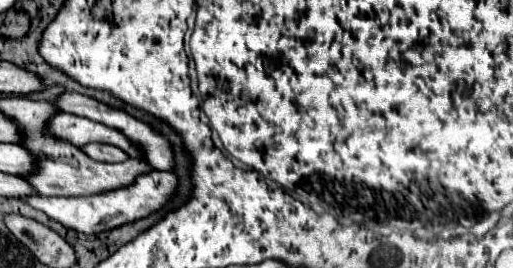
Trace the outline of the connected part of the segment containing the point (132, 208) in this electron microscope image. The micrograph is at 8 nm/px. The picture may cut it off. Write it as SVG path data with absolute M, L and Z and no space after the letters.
M152 171L146 175L140 175L134 185L116 189L110 193L100 193L100 195L90 195L90 197L42 197L34 195L28 197L26 201L34 207L44 211L50 219L62 223L68 229L86 233L86 235L96 235L104 231L112 231L120 225L134 223L138 219L144 219L156 211L160 211L176 193L178 189L178 179L172 171Z

